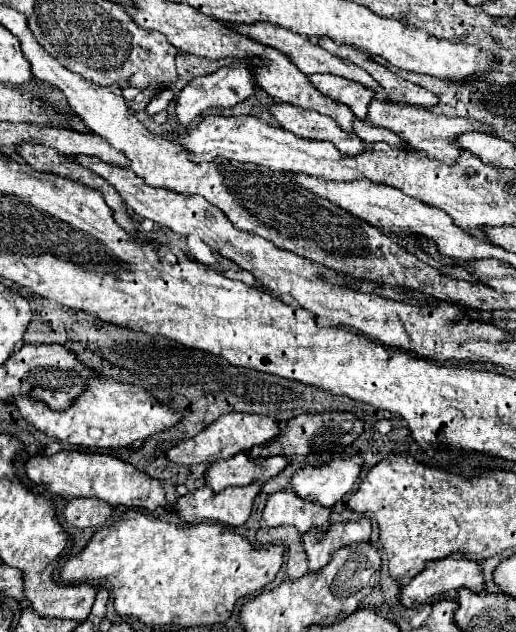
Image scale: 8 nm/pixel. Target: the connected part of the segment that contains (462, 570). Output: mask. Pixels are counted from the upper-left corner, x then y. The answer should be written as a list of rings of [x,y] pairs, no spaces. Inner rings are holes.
[[[447,556],[443,560],[427,562],[423,574],[417,574],[401,590],[403,606],[417,606],[433,594],[469,588],[471,592],[481,594],[485,586],[483,568],[479,562],[473,562],[463,556]]]

